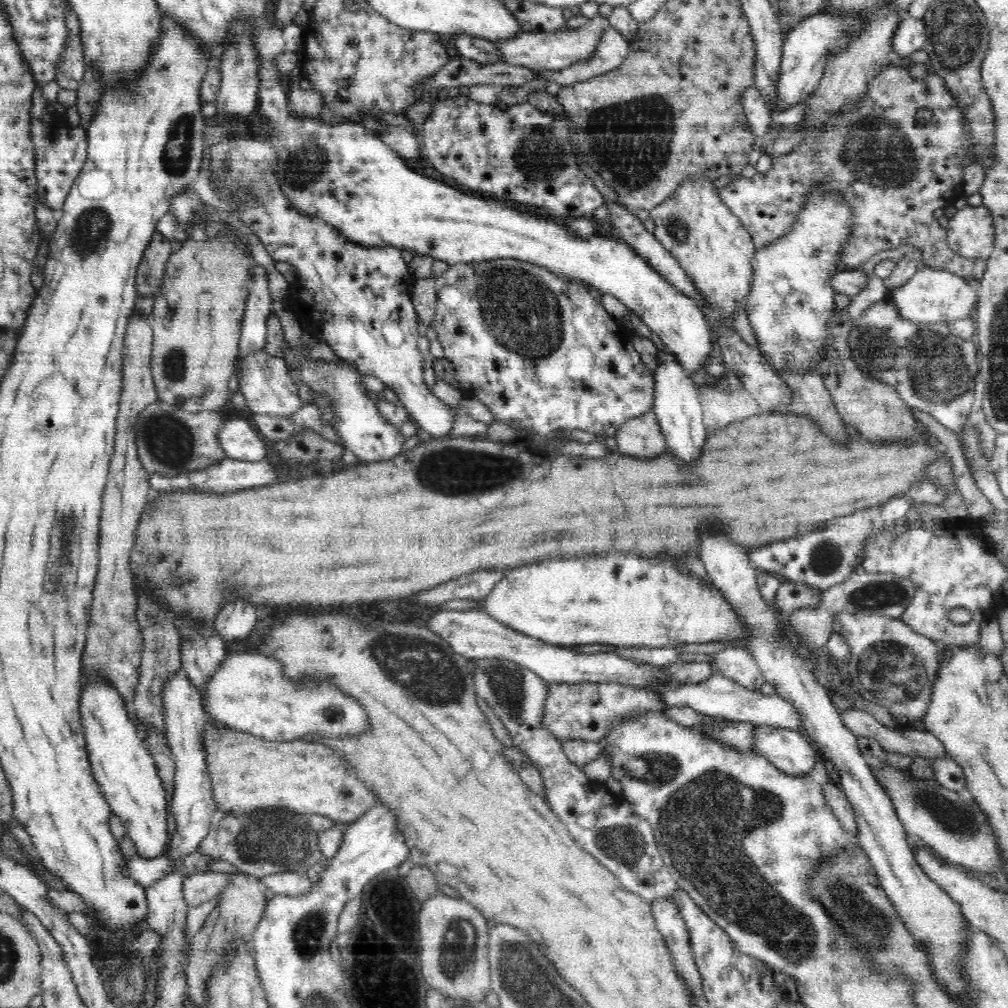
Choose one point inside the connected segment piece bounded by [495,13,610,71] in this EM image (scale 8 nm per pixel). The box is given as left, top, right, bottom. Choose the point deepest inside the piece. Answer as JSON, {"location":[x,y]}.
{"location":[536,51]}

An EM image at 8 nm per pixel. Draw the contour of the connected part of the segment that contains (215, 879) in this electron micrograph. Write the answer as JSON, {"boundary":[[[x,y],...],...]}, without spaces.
{"boundary":[[[204,871],[186,875],[182,888],[184,900],[190,908],[200,906],[203,902],[217,897],[230,881],[231,876],[228,873]]]}

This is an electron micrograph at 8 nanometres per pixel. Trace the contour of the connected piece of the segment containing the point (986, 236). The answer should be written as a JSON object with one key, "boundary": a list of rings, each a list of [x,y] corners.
{"boundary":[[[966,205],[948,213],[947,245],[969,260],[987,261],[995,241],[995,226],[988,208]]]}

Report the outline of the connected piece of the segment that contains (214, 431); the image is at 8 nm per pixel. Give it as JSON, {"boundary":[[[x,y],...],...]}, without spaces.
{"boundary":[[[158,400],[136,418],[134,433],[138,458],[149,475],[161,474],[172,478],[178,474],[206,470],[227,457],[218,440],[222,424],[224,417],[218,411],[190,414]]]}

